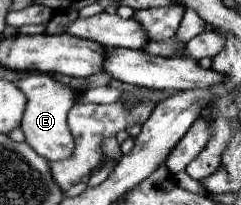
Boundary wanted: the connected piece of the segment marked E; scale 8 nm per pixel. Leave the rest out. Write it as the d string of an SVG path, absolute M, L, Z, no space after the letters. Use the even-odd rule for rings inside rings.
M29 73L17 81L21 91L27 95L27 109L23 115L21 129L25 133L25 141L29 147L45 157L47 161L63 161L69 159L75 151L75 139L67 125L67 113L73 105L73 93L67 85L57 83L51 75L45 73Z

